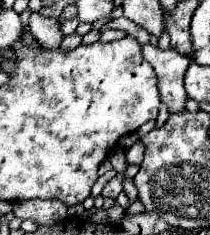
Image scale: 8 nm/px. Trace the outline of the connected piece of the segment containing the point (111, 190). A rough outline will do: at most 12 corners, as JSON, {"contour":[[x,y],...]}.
{"contour":[[125,172],[105,184],[101,196],[117,198],[123,190]]}

